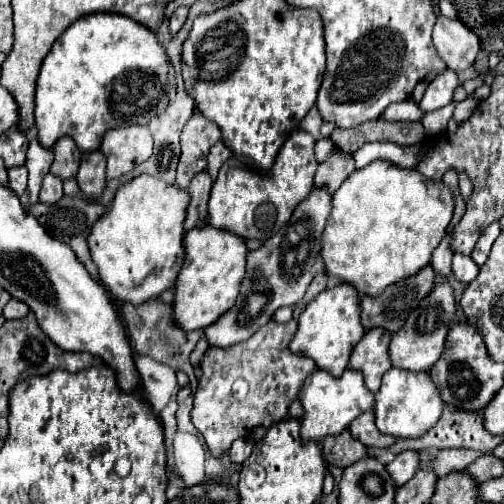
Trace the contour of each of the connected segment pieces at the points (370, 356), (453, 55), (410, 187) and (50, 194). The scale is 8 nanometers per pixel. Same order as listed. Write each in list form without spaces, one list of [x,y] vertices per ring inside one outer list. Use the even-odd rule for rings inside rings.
[[[370,329],[364,333],[362,341],[352,351],[350,357],[350,369],[358,369],[364,373],[366,387],[376,393],[380,389],[382,375],[392,367],[388,345],[390,345],[392,333],[386,329]]]
[[[438,15],[432,39],[438,55],[454,71],[468,69],[480,51],[478,37],[460,21],[448,19],[444,15]]]
[[[372,161],[356,169],[332,195],[332,215],[322,237],[322,259],[328,275],[334,275],[366,295],[382,293],[388,285],[416,275],[432,261],[432,251],[442,241],[454,215],[454,193],[440,179],[426,179],[416,169],[396,167],[388,161]]]
[[[48,173],[42,179],[42,189],[40,189],[40,203],[56,203],[58,199],[62,199],[62,179],[58,179],[56,175]]]

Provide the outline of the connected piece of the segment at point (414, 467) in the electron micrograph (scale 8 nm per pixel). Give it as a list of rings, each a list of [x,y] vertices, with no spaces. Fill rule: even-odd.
[[[402,451],[402,453],[398,453],[398,455],[394,457],[394,461],[388,463],[386,467],[388,467],[390,475],[394,477],[396,485],[402,487],[402,485],[408,483],[408,481],[414,477],[414,473],[418,471],[418,467],[420,467],[420,457],[418,457],[416,451]]]

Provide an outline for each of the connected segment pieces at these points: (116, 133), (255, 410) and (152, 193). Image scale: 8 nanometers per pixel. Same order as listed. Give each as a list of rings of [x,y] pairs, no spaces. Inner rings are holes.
[[[138,125],[110,129],[102,139],[100,151],[106,157],[106,181],[112,181],[152,155],[152,135],[148,127]]]
[[[268,321],[252,339],[228,349],[208,347],[204,353],[200,363],[202,377],[198,381],[190,417],[214,457],[220,459],[238,437],[246,437],[254,427],[270,427],[278,419],[284,419],[288,405],[298,397],[304,379],[316,371],[314,359],[294,355],[288,347],[296,329],[296,321],[282,325]]]
[[[140,175],[118,187],[110,211],[100,221],[96,221],[96,225],[92,227],[92,237],[88,237],[92,261],[98,267],[100,279],[116,299],[132,305],[142,305],[150,299],[158,299],[176,283],[180,267],[184,263],[182,239],[188,203],[190,201],[186,189],[170,185],[152,175]]]

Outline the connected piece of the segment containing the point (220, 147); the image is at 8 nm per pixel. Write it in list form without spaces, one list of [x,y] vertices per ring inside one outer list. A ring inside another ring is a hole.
[[[218,141],[218,143],[210,149],[210,153],[208,153],[208,173],[210,173],[212,179],[216,179],[220,165],[222,165],[230,155],[232,155],[232,151],[224,145],[224,141]]]

